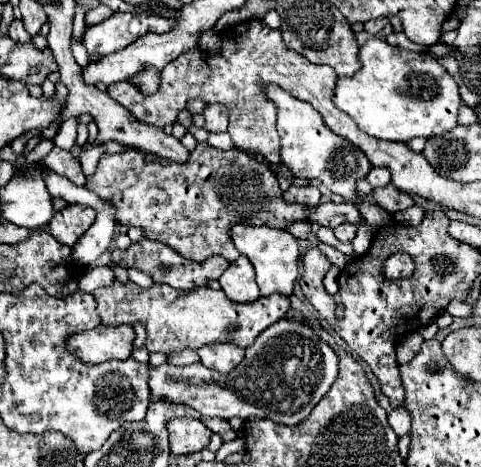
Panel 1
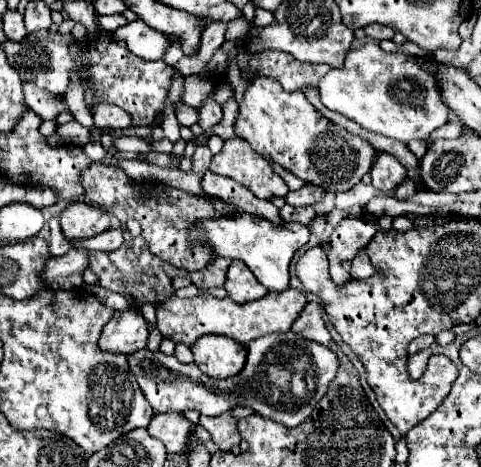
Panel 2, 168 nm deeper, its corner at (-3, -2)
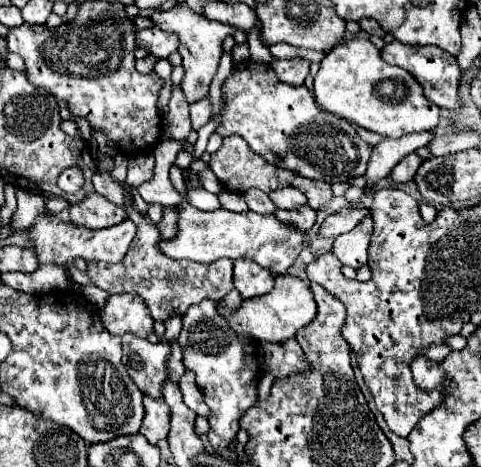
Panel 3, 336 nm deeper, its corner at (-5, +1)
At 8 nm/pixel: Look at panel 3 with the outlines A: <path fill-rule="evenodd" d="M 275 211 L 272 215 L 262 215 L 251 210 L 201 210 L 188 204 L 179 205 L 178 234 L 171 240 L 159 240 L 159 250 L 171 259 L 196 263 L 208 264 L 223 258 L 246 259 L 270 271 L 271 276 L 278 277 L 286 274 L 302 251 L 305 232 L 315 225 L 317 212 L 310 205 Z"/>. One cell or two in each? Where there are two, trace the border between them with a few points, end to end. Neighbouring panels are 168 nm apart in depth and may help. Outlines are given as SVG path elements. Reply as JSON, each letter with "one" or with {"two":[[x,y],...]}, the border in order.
{"A":{"two":[[272,214],[282,221],[290,222],[304,232]]}}

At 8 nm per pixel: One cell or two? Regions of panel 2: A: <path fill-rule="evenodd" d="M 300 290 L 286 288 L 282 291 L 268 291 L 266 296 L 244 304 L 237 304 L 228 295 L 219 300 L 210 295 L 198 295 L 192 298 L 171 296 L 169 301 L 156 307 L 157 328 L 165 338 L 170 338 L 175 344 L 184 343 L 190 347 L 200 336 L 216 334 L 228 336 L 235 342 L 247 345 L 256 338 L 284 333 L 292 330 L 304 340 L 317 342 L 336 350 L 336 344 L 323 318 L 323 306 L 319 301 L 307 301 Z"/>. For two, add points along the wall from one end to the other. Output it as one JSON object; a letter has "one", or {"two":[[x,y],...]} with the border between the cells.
{"A":{"two":[[307,301],[302,311],[292,322],[291,329]]}}

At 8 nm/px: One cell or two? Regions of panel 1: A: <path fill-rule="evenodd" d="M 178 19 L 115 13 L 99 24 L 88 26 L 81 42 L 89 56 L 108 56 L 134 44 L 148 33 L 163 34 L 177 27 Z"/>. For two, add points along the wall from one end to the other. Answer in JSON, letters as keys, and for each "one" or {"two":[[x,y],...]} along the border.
{"A":"one"}

